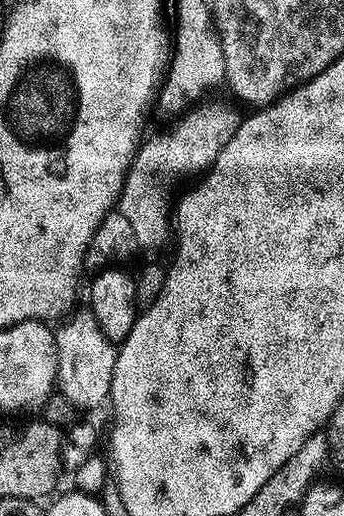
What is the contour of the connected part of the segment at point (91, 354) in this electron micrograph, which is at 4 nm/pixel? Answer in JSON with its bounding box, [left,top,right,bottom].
[54,310,118,409]

